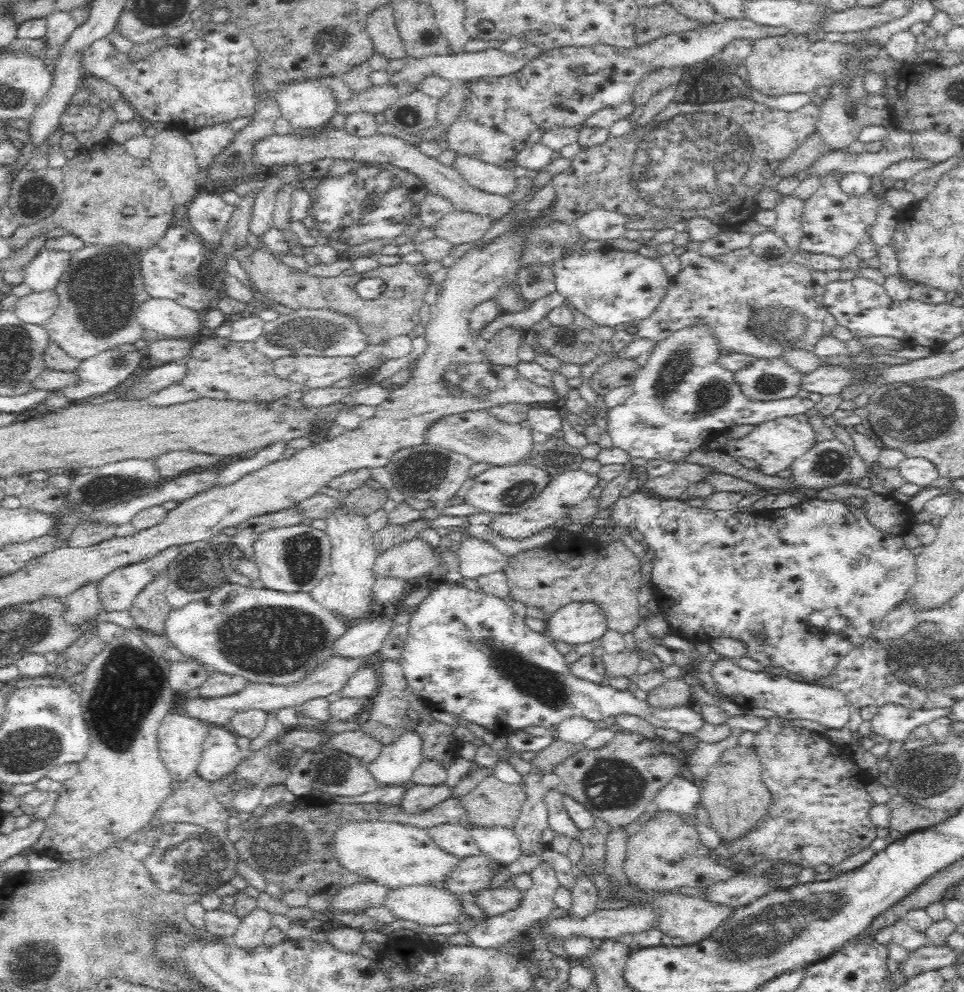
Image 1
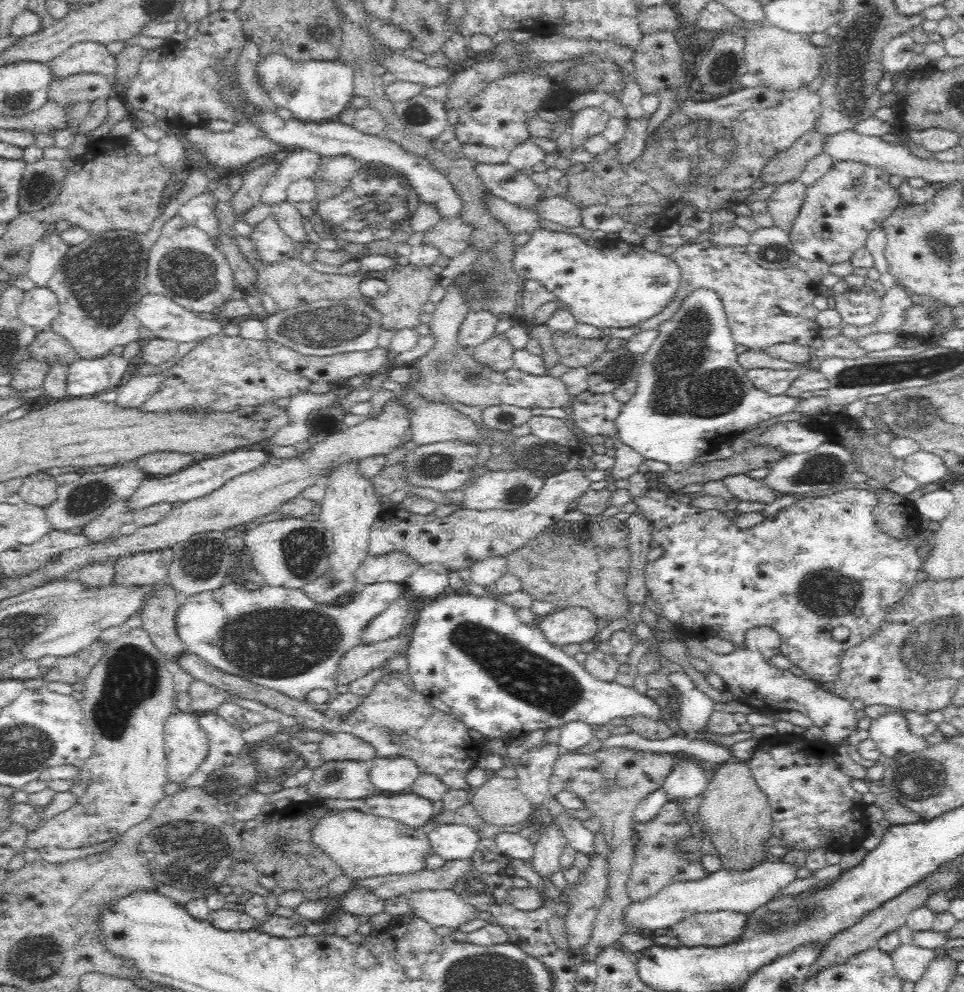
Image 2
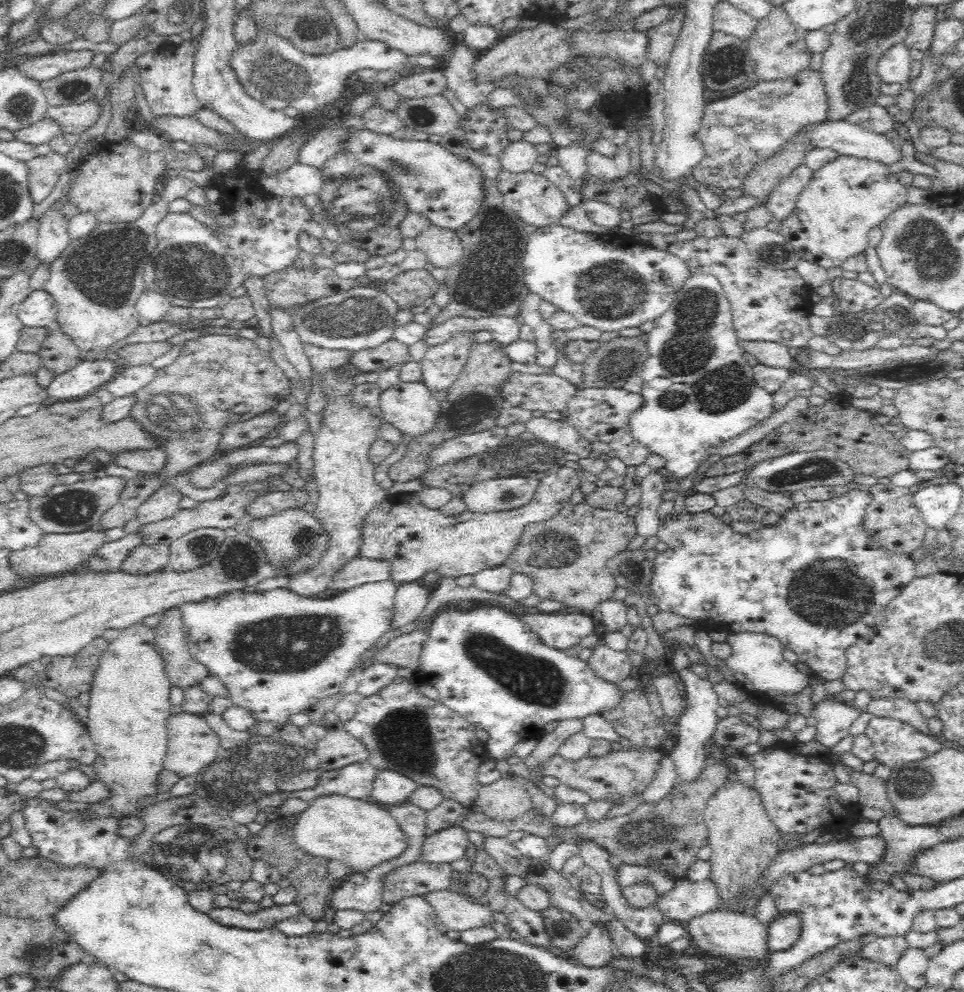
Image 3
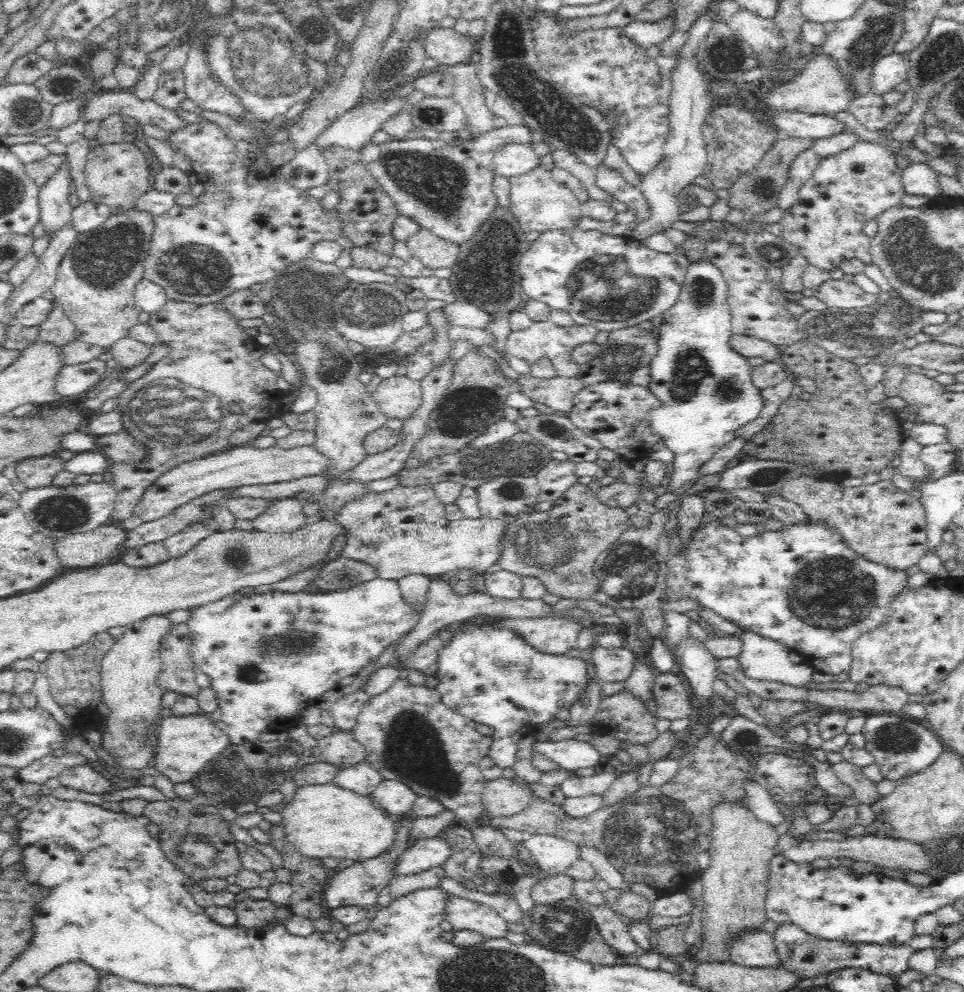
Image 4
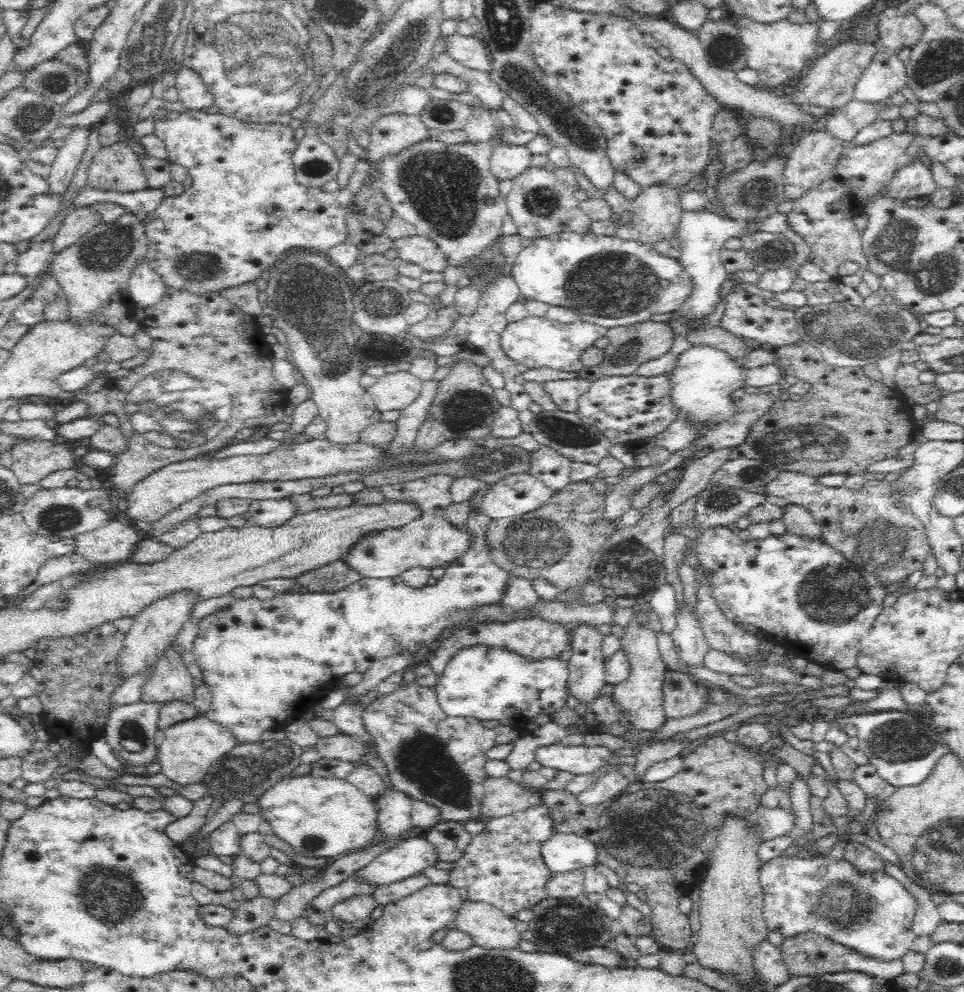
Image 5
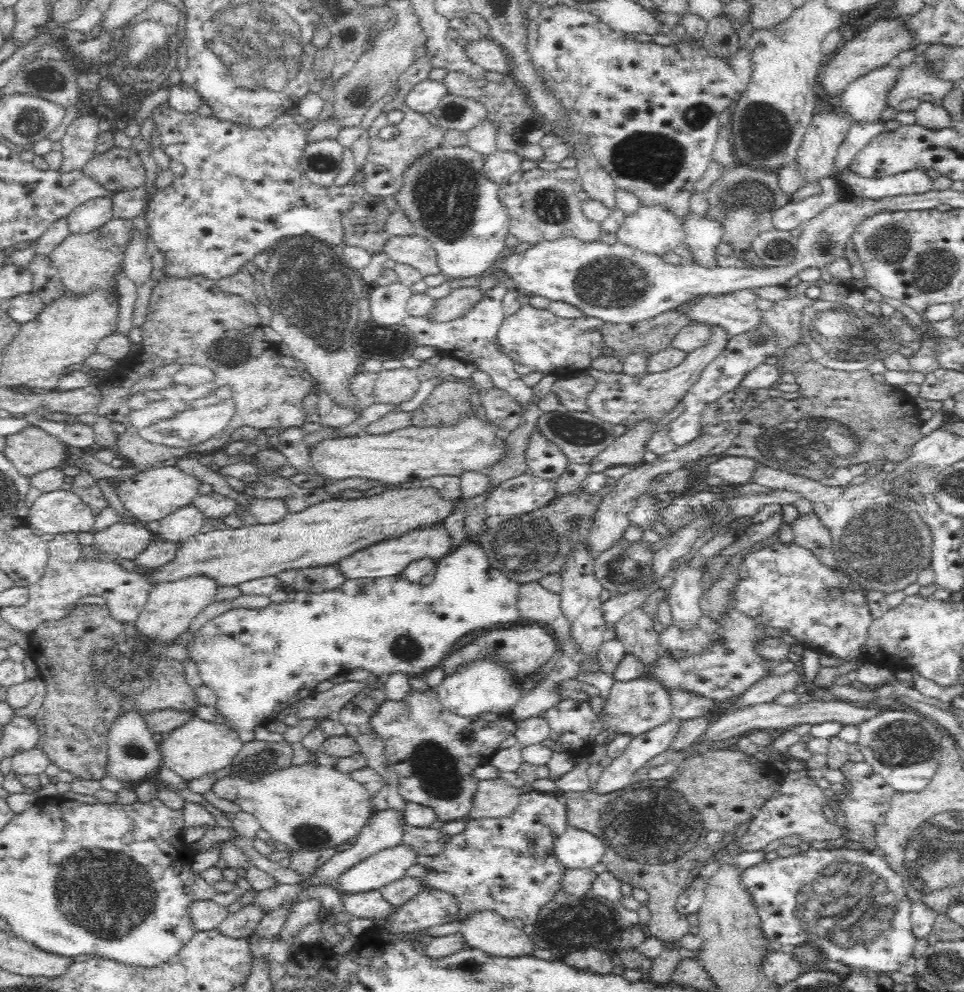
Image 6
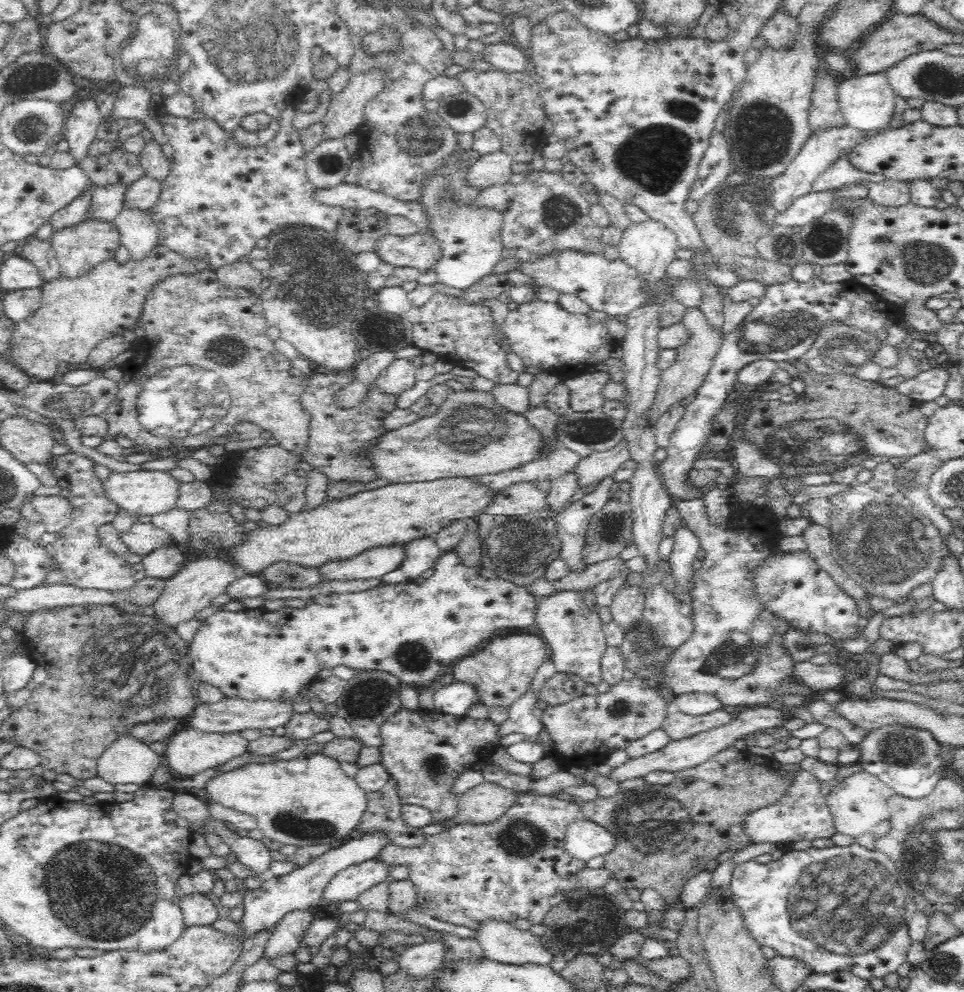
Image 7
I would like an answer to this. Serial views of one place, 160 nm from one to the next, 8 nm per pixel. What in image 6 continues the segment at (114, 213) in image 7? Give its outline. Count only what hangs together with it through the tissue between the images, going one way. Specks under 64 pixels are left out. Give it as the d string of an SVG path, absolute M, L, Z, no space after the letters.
M96 197L77 206L65 216L68 235L86 234L113 219L110 197Z

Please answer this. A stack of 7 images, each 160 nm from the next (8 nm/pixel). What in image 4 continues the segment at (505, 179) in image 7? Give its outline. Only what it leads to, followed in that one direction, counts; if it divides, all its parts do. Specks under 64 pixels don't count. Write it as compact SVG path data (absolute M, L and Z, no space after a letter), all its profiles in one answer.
M508 143L493 156L493 167L496 174L512 178L526 174L540 165L540 157L531 145Z

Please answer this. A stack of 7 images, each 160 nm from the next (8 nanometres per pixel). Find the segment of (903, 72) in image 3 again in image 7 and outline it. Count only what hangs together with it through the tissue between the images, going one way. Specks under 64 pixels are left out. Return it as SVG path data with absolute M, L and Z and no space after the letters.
M885 72L864 76L846 76L846 80L837 85L839 110L849 127L863 131L867 135L885 130L893 118L895 98Z

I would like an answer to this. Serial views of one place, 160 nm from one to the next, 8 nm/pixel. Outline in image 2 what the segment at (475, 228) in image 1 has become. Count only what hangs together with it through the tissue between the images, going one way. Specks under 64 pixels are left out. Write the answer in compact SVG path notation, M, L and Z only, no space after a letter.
M460 215L455 218L442 218L436 226L425 231L423 242L440 250L442 255L454 258L468 244L474 227L466 224Z

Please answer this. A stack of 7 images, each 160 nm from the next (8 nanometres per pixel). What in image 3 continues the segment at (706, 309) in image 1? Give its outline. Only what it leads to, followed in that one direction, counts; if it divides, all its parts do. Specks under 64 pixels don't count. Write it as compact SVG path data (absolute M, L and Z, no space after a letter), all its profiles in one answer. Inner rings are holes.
M724 235L716 238L699 236L690 241L675 241L667 248L670 254L680 258L689 270L690 275L708 274L716 277L731 306L734 330L739 341L777 342L797 351L808 347L808 340L814 336L810 329L808 318L812 313L811 287L798 274L796 269L772 270L753 262L747 244L740 238L730 238ZM788 330L791 338L782 337L782 332Z

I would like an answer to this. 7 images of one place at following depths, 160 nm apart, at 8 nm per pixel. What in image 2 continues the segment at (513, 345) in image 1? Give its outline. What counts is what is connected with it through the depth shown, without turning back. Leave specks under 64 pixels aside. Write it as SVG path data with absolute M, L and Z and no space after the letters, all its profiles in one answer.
M505 333L494 334L486 342L472 349L473 358L496 372L504 372L515 367L513 352L515 348Z

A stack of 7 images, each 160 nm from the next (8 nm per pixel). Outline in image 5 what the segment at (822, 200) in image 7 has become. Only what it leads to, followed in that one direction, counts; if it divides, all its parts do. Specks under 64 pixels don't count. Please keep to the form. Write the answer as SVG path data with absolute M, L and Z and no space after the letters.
M709 210L700 212L686 212L680 217L677 228L677 235L681 240L680 265L690 277L692 281L692 292L690 296L678 306L676 313L685 319L688 333L692 331L701 331L709 329L710 324L707 319L716 311L716 307L720 304L722 298L720 289L724 286L724 282L728 278L728 270L722 265L719 258L719 252L724 246L724 242L728 238L740 238L757 232L767 232L770 234L784 233L786 230L786 213L778 213L777 211L764 220L732 220L723 213L717 214Z

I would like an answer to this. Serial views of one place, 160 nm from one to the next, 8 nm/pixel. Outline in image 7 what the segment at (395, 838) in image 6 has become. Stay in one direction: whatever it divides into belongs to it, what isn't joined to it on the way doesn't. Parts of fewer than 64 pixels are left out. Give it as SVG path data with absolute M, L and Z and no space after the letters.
M379 830L354 835L337 846L333 846L326 854L312 859L312 862L303 867L296 867L293 872L283 876L274 876L265 882L261 882L259 888L244 892L242 932L237 938L243 942L248 936L254 935L256 932L273 929L278 922L281 922L283 916L294 910L313 909L322 906L324 889L333 876L348 866L376 858L377 854L390 843L392 843L391 840Z

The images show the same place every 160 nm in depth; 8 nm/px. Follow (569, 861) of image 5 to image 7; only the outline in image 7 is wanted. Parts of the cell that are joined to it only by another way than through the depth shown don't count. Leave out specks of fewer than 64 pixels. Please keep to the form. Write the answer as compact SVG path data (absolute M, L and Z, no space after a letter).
M575 819L564 834L564 851L585 863L596 856L608 854L614 844L616 839L608 829L588 819Z

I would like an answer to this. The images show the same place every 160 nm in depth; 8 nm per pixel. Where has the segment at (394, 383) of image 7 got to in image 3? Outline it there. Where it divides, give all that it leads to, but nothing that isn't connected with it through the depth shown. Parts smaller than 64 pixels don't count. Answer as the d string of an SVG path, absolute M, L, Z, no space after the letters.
M399 381L380 393L379 407L387 424L412 439L436 429L441 416L440 402L420 382Z

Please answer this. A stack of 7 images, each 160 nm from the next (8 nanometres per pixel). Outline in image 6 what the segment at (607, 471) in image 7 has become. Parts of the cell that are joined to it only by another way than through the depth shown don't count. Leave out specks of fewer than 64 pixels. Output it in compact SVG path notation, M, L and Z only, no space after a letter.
M644 421L628 429L620 438L615 438L614 444L597 454L594 462L589 464L590 473L602 473L615 464L636 465L645 454L646 443L651 438L655 425Z

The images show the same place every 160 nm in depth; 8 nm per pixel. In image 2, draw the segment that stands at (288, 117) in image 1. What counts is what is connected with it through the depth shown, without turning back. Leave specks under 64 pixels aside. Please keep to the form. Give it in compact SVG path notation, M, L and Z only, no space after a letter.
M282 54L262 57L257 66L261 88L267 90L278 108L292 112L297 121L321 123L335 120L350 106L353 94L354 70L341 60L290 61Z

